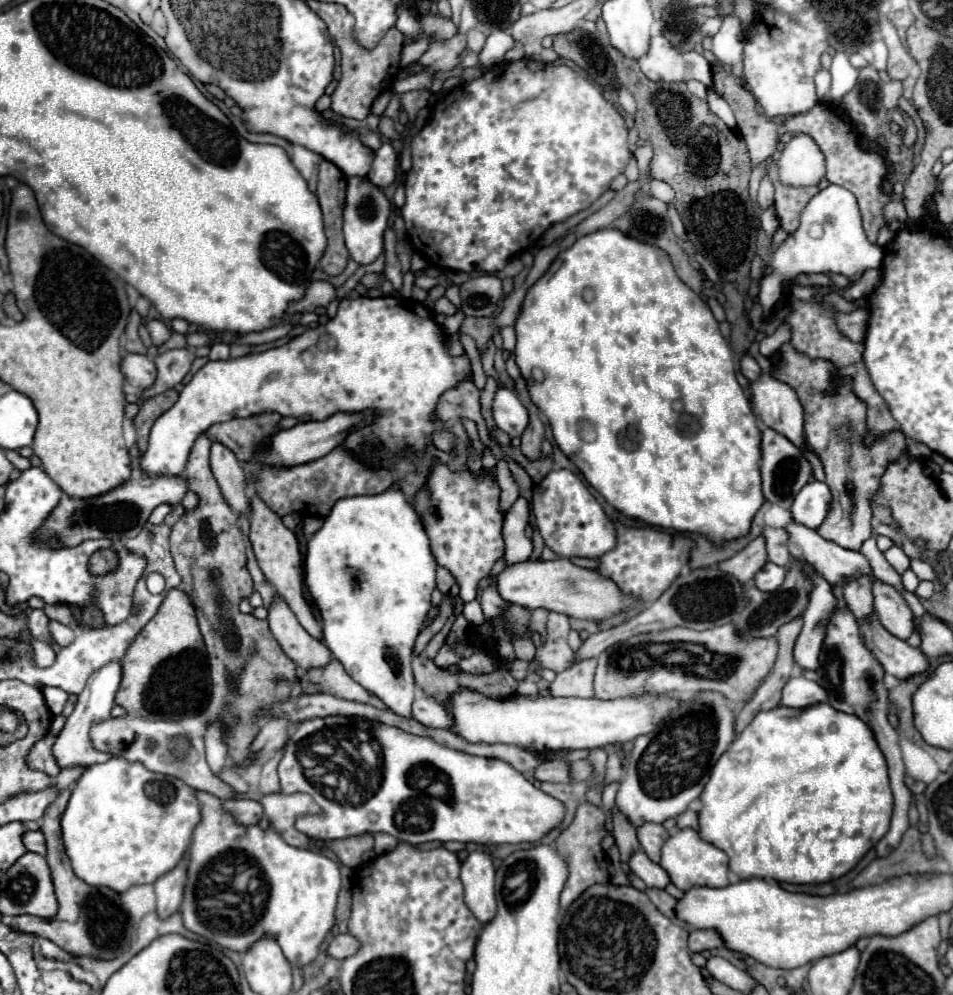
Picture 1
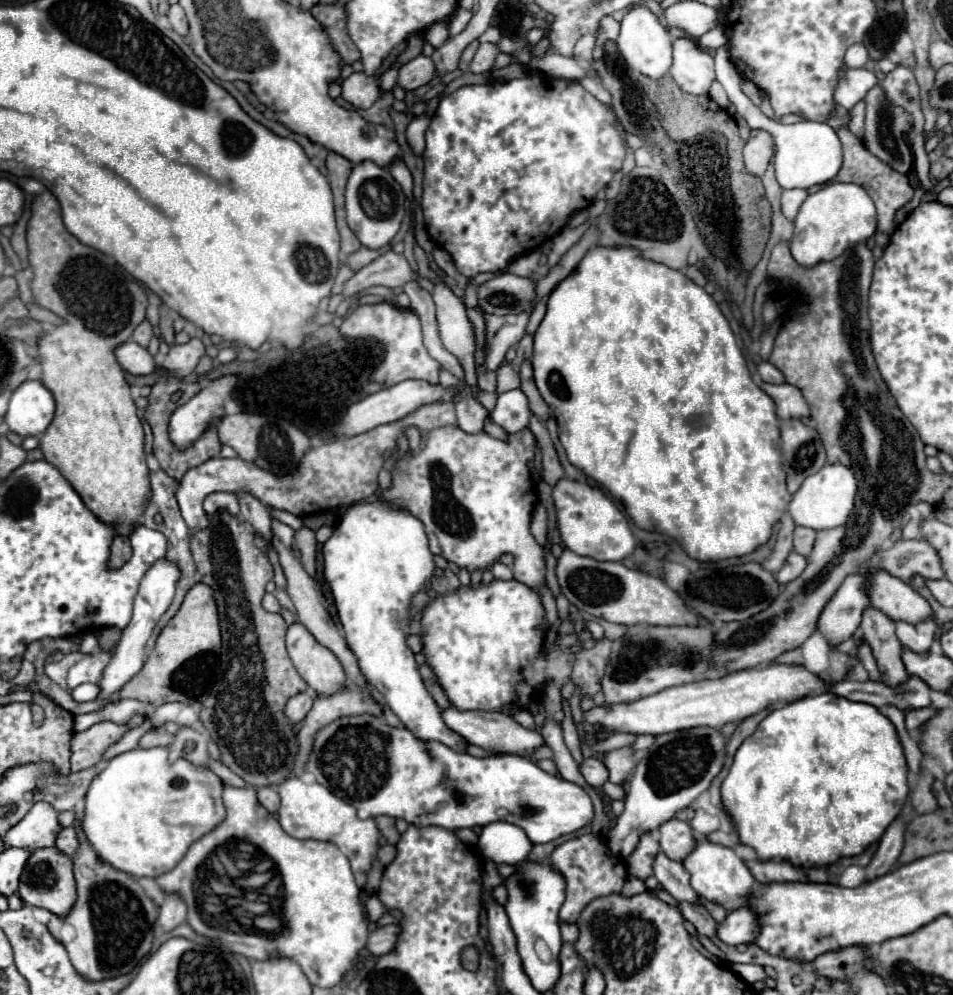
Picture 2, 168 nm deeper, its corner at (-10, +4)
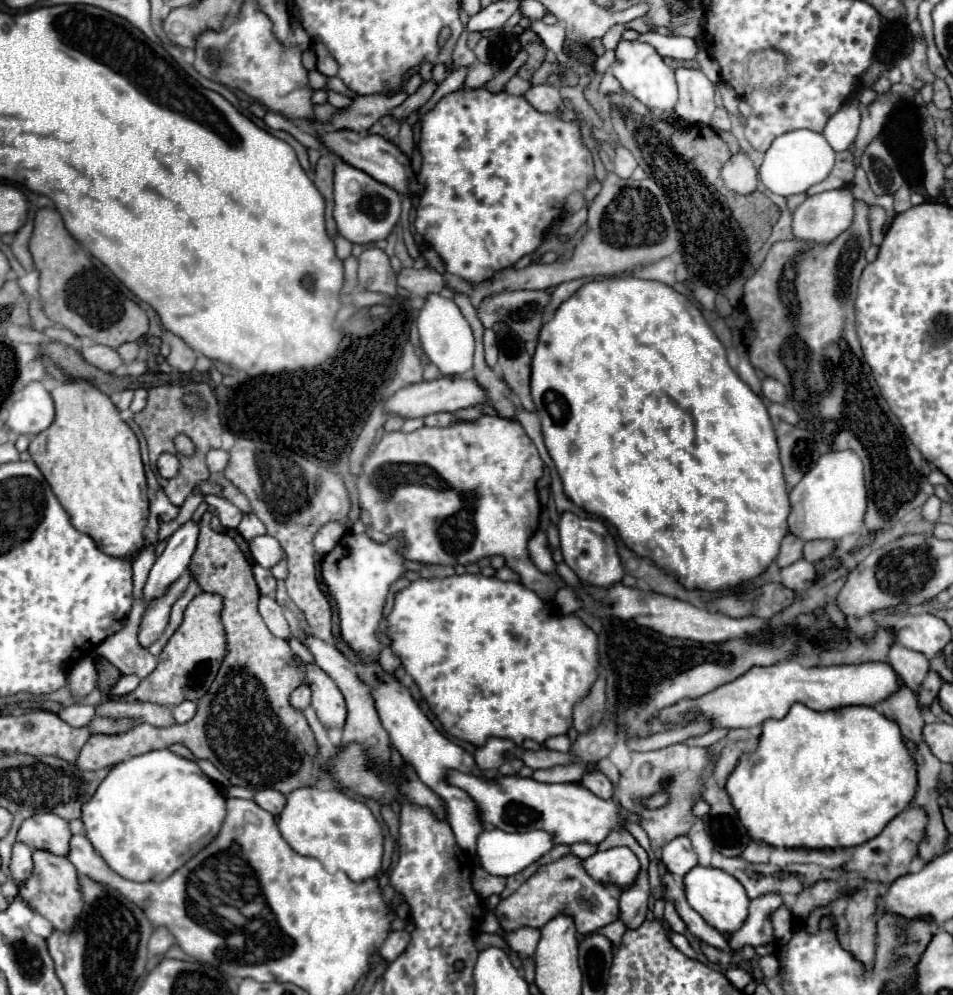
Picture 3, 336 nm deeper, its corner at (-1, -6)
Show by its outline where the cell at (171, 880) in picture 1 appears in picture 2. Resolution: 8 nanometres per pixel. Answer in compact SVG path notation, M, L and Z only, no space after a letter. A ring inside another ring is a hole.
M165 896L161 904L161 914L159 914L159 924L165 932L171 932L179 924L185 922L185 902L179 896Z

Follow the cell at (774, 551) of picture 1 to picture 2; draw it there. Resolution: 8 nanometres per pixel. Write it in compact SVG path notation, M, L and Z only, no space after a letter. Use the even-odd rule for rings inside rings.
M797 526L795 528L795 536L793 536L793 544L795 544L795 552L803 554L803 556L809 556L811 550L813 550L813 544L815 544L815 530L811 528L801 528Z

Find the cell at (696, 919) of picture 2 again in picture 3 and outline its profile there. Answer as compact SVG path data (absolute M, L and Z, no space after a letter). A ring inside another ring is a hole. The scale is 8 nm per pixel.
M700 942L700 948L702 948L704 956L706 956L712 964L722 966L722 972L728 968L728 964L730 964L730 960L732 960L732 954L730 954L730 952L726 952L726 950L716 950L714 946L704 946L704 942Z

